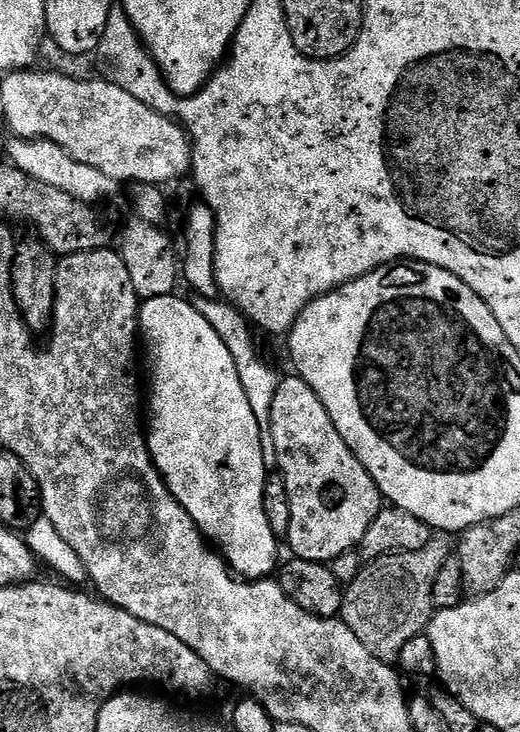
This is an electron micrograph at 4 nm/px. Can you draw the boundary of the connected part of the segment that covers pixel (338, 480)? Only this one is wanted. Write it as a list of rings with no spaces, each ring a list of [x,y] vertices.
[[[295,374],[285,375],[278,390],[274,390],[274,402],[270,406],[270,434],[274,438],[276,468],[284,479],[284,488],[288,491],[288,544],[292,547],[291,555],[297,560],[309,560],[319,564],[328,564],[337,560],[342,554],[359,549],[370,522],[379,514],[382,497],[374,478],[358,462],[354,450],[346,446],[338,426],[330,418],[322,398]]]

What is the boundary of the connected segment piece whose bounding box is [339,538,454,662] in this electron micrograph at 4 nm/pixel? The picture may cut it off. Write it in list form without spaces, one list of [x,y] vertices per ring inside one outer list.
[[[433,538],[422,550],[410,550],[409,552],[391,552],[377,560],[369,560],[361,567],[360,573],[352,579],[351,584],[344,588],[344,601],[340,607],[339,619],[350,630],[354,630],[354,638],[374,654],[379,660],[395,661],[400,655],[402,646],[410,642],[410,638],[425,635],[428,623],[432,621],[434,609],[432,599],[434,588],[441,579],[440,571],[444,563],[450,560],[454,552],[453,541],[448,538]]]

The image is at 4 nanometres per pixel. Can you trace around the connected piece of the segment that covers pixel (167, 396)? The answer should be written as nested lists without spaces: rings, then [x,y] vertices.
[[[180,294],[163,296],[162,298],[150,298],[140,305],[140,335],[143,343],[148,343],[148,360],[152,363],[152,385],[146,388],[146,416],[152,421],[147,421],[146,435],[148,438],[148,449],[152,455],[152,461],[156,469],[160,471],[160,477],[164,485],[174,494],[174,498],[194,518],[194,522],[200,527],[200,532],[218,549],[221,556],[228,561],[229,568],[235,575],[250,580],[263,580],[271,577],[277,571],[276,564],[276,532],[268,521],[268,512],[264,509],[264,475],[266,469],[262,458],[262,438],[258,418],[254,418],[254,410],[250,410],[250,401],[246,399],[246,390],[242,390],[242,378],[238,378],[238,366],[234,366],[234,358],[230,358],[230,350],[226,350],[226,342],[218,338],[214,326],[198,314],[195,303],[186,301]]]

